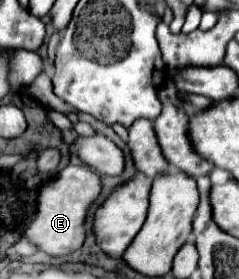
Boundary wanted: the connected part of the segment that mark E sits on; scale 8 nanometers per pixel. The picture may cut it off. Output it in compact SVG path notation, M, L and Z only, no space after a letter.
M67 165L59 173L53 175L53 179L43 181L43 187L39 187L39 199L37 199L37 213L33 215L31 223L23 227L23 237L35 245L39 251L51 255L51 257L63 257L73 251L77 251L83 245L83 221L87 215L87 207L93 199L97 199L101 191L101 181L95 171L91 171L87 165Z

